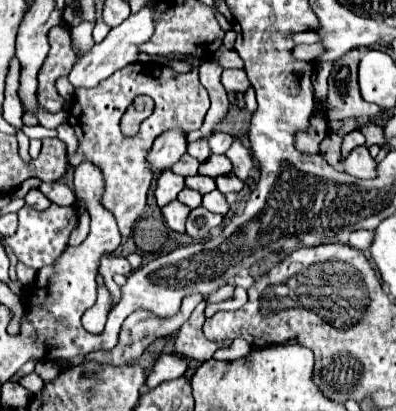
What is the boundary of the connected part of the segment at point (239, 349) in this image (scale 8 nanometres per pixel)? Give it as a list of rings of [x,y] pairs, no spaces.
[[[237,338],[237,340],[233,340],[231,348],[217,350],[213,358],[217,358],[217,360],[237,360],[241,356],[247,356],[247,352],[251,352],[251,344],[243,338]]]

